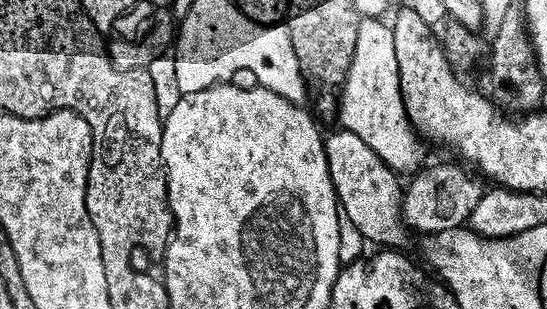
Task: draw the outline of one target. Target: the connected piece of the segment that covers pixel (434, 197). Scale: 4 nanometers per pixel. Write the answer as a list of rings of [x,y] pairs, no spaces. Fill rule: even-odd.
[[[432,165],[429,169],[421,168],[411,178],[413,181],[403,186],[400,216],[409,230],[417,229],[418,234],[425,235],[445,231],[446,228],[458,228],[467,222],[474,207],[478,207],[478,199],[482,199],[486,192],[486,185],[471,168],[460,165]]]

